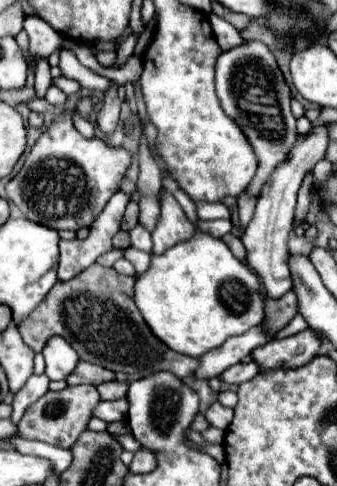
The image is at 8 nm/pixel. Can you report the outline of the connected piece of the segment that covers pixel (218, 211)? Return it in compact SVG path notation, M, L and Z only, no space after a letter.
M215 202L215 204L197 204L197 214L201 220L217 220L217 218L231 218L231 208L223 202Z

